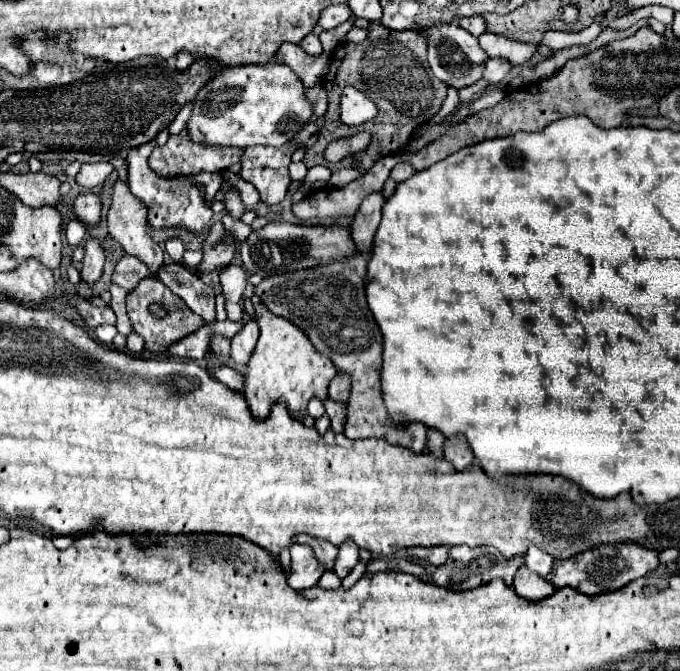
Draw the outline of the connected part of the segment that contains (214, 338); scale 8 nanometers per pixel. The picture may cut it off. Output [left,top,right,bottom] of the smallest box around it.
[211,333,229,365]

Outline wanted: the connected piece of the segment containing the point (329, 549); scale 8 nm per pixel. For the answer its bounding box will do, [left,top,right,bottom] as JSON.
[295,535,337,571]

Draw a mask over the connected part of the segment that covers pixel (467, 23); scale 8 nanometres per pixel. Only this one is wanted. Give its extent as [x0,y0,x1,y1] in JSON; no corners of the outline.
[459,15,485,37]

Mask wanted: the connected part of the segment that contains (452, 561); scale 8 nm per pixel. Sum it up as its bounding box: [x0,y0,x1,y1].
[433,547,505,591]

